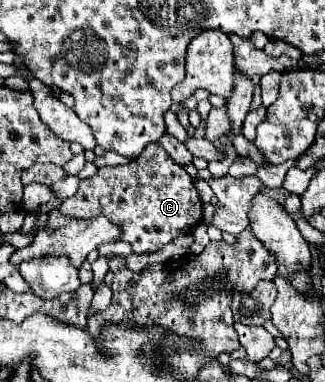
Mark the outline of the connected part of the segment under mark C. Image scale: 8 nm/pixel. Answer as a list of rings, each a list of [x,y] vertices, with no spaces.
[[[160,143],[146,145],[140,159],[126,165],[106,165],[96,175],[80,181],[74,197],[64,199],[60,209],[72,217],[106,215],[122,227],[122,239],[130,241],[134,253],[154,253],[182,235],[184,227],[202,221],[202,201],[190,175],[170,159]]]

